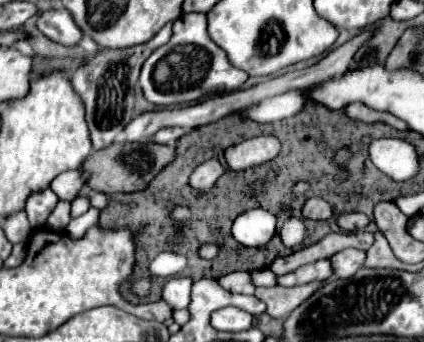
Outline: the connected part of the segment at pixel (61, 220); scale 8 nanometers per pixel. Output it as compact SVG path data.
M61 200L55 206L55 210L51 212L51 216L49 216L49 220L47 220L45 226L49 230L65 230L69 222L71 222L71 202L63 202Z

